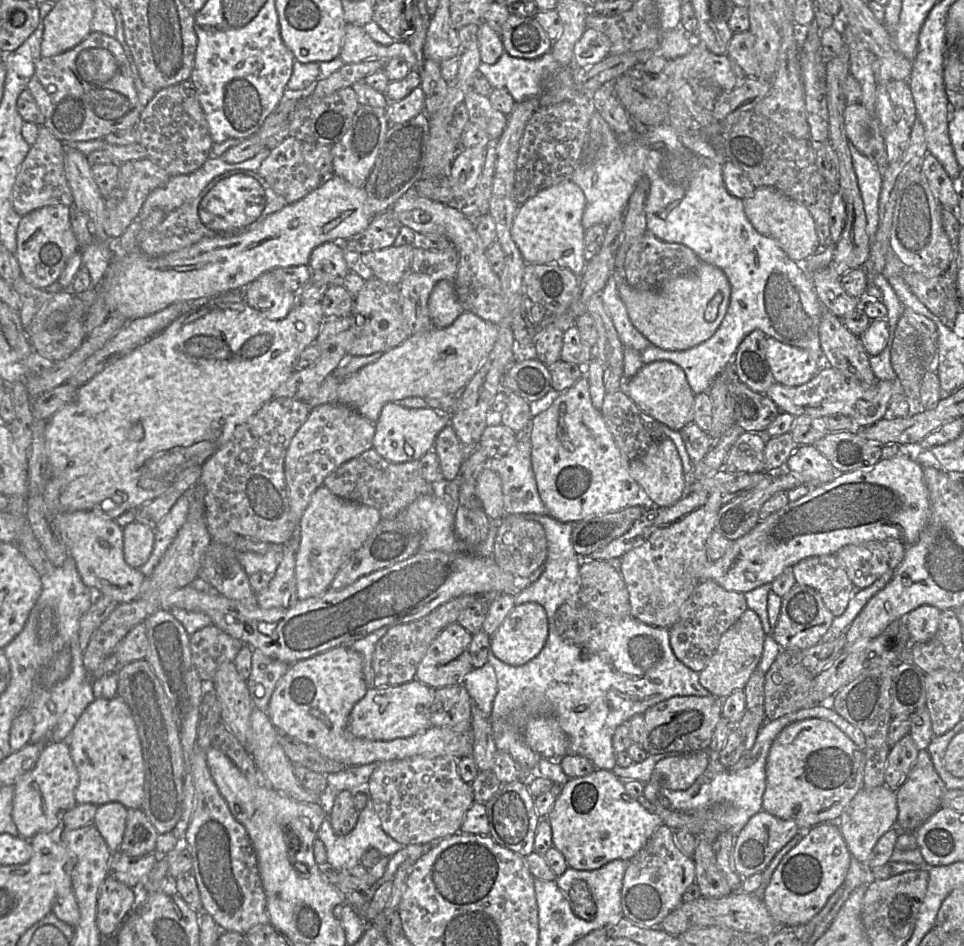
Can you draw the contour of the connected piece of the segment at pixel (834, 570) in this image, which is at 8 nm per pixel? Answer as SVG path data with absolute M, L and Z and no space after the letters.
M835 555L805 558L792 567L796 584L816 590L834 617L846 610L855 587Z

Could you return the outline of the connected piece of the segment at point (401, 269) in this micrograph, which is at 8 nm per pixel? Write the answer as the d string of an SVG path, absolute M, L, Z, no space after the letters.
M414 244L391 246L362 254L362 258L373 271L375 278L399 286L413 258L415 248Z

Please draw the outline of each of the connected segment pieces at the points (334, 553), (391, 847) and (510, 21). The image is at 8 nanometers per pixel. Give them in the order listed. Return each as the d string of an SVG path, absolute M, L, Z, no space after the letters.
M324 485L318 487L299 522L301 535L295 552L298 600L316 597L327 591L339 568L363 545L380 520L379 511L373 506L340 498Z
M371 797L368 798L364 809L359 812L357 823L351 832L343 836L337 835L329 819L325 819L318 830L317 837L323 841L326 847L327 865L335 871L341 871L360 863L362 856L369 848L376 848L382 856L391 857L404 847L383 830Z
M510 14L500 35L504 51L516 58L536 59L551 51L553 41L533 17Z

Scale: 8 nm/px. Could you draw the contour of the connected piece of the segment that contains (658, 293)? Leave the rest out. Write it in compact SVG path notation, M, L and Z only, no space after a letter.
M701 262L691 273L667 282L658 290L633 288L622 276L618 289L628 316L637 330L652 345L670 351L687 350L712 337L726 315L731 296L731 286L725 273L705 262Z

